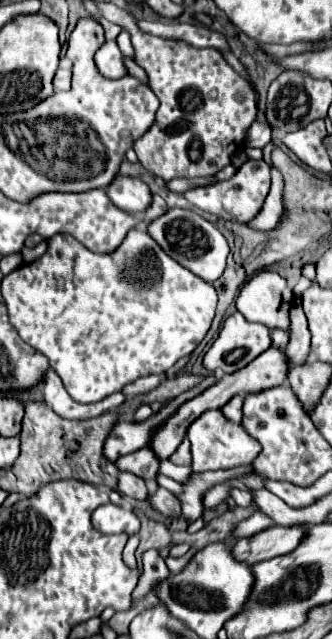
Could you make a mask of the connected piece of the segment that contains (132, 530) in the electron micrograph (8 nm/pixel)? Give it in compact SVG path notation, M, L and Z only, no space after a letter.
M107 503L95 509L93 513L93 527L101 533L127 533L135 535L141 527L137 515L133 511L127 511L119 505Z

